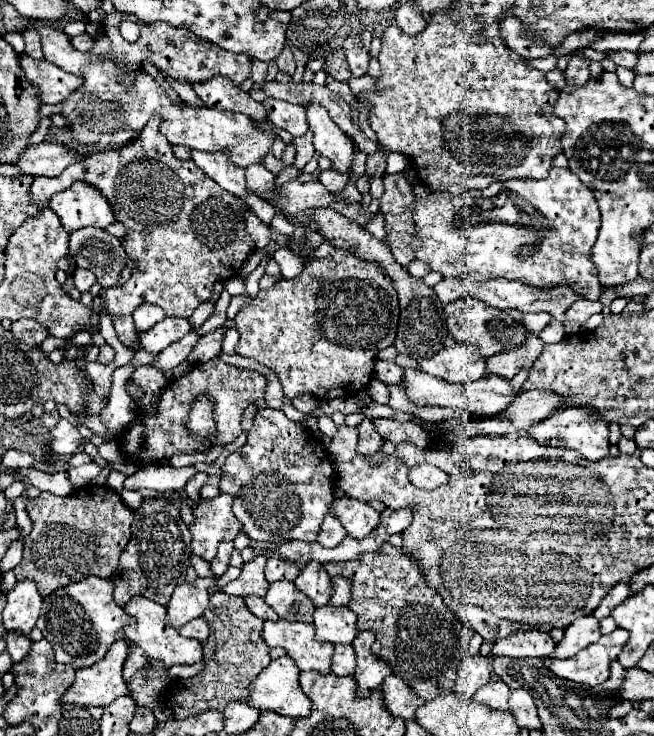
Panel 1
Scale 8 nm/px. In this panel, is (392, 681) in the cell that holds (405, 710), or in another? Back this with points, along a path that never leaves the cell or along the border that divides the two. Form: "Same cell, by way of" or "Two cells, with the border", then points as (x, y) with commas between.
Same cell, by way of (399, 697)

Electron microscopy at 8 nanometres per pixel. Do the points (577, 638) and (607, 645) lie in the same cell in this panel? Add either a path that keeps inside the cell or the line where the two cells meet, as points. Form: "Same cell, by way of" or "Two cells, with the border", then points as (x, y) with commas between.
Two cells, with the border (551, 657), (571, 658), (582, 648), (598, 642), (603, 636)

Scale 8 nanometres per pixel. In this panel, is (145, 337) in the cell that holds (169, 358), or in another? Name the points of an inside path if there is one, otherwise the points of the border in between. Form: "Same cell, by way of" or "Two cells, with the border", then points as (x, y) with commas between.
Two cells, with the border (158, 354), (167, 347), (170, 347), (170, 344), (181, 340), (193, 327)

